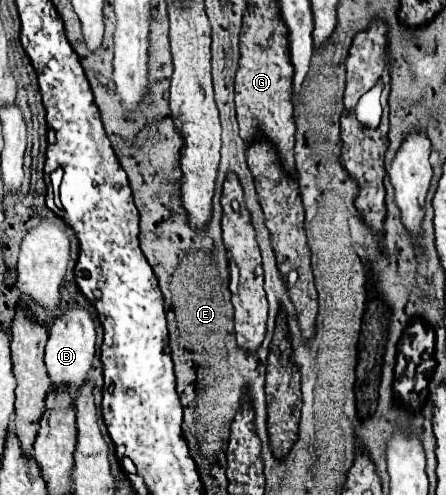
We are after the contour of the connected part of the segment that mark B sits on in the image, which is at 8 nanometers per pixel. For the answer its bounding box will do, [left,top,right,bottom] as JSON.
[46,305,96,393]

